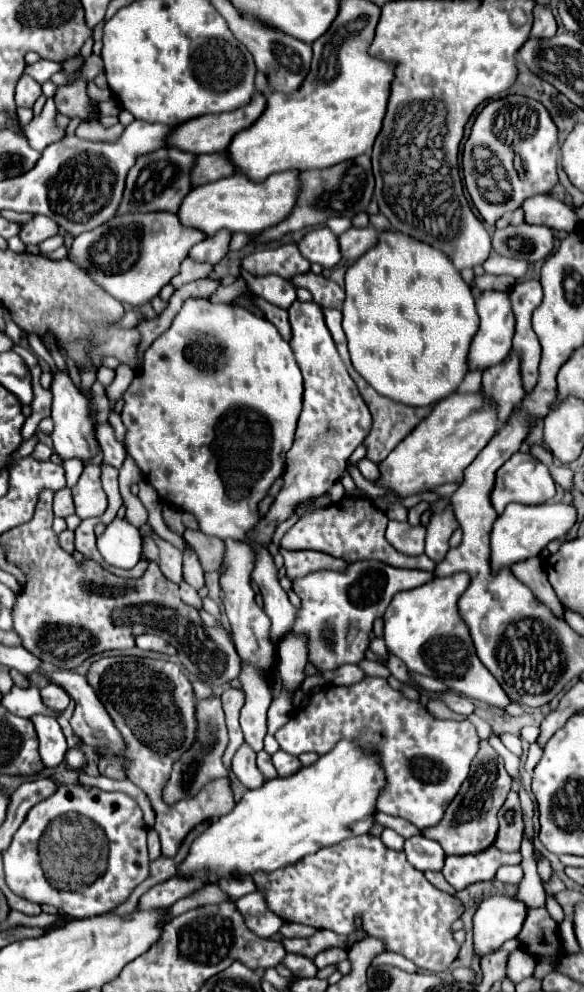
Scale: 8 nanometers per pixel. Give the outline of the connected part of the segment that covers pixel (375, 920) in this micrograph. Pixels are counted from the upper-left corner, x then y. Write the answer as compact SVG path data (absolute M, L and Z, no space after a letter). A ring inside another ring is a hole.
M371 834L321 848L289 870L261 874L257 888L265 890L269 910L287 922L351 934L355 916L361 916L367 936L381 938L387 950L403 954L433 974L447 970L459 952L449 926L463 914L463 904L437 890L423 872L409 864L405 852L387 848L381 838Z

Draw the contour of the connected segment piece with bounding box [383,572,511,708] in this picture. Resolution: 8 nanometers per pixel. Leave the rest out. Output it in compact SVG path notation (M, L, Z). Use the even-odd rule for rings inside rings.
M459 572L395 594L383 616L383 640L389 654L401 658L409 670L439 678L467 698L481 700L495 708L507 708L511 698L477 658L469 630L457 614L457 600L467 586L469 576Z

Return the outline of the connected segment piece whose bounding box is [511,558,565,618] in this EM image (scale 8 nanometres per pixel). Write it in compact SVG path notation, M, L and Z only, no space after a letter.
M529 558L525 562L517 562L517 566L511 566L511 570L523 584L527 584L533 590L535 598L543 602L553 612L553 616L565 618L565 606L551 588L541 558Z

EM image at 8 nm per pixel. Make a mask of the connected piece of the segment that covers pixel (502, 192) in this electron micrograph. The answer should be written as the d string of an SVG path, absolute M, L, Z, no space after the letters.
M527 96L491 100L477 114L461 158L465 186L481 218L495 224L499 216L517 210L527 198L551 192L559 182L557 152L557 126L541 102Z

